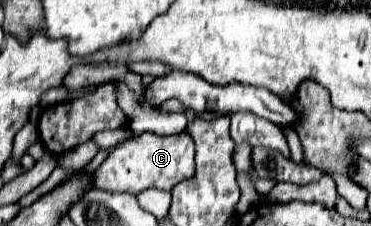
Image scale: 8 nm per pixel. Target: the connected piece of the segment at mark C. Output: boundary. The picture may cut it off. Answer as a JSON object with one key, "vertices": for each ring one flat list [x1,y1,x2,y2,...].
{"vertices":[[154,132,136,134,132,140,120,144,94,172,92,180,96,188,108,192,128,192,138,194,144,188,172,190,172,186,194,172,194,142,188,132,158,136]]}

